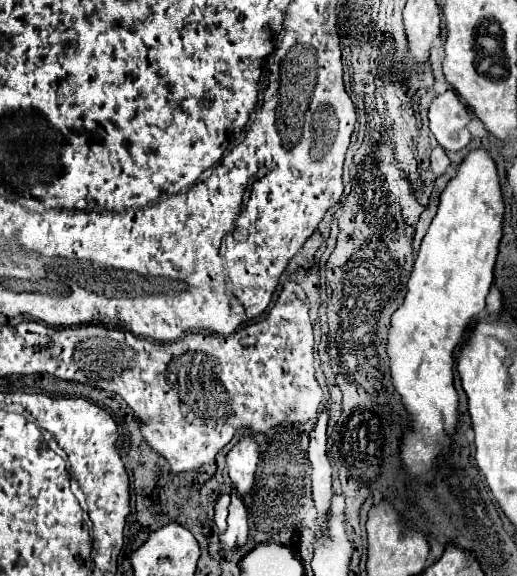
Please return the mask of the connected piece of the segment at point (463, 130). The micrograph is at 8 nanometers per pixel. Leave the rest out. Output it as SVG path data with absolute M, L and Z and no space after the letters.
M448 89L446 93L434 97L428 119L430 131L442 149L460 151L470 143L468 107L458 99L454 91Z

